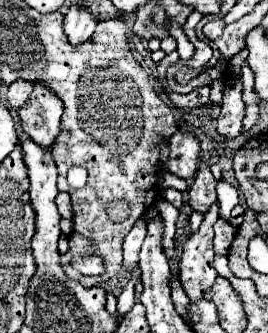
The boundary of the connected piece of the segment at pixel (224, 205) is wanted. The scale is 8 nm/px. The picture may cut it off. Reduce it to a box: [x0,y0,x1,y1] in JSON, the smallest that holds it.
[216,178,239,220]

